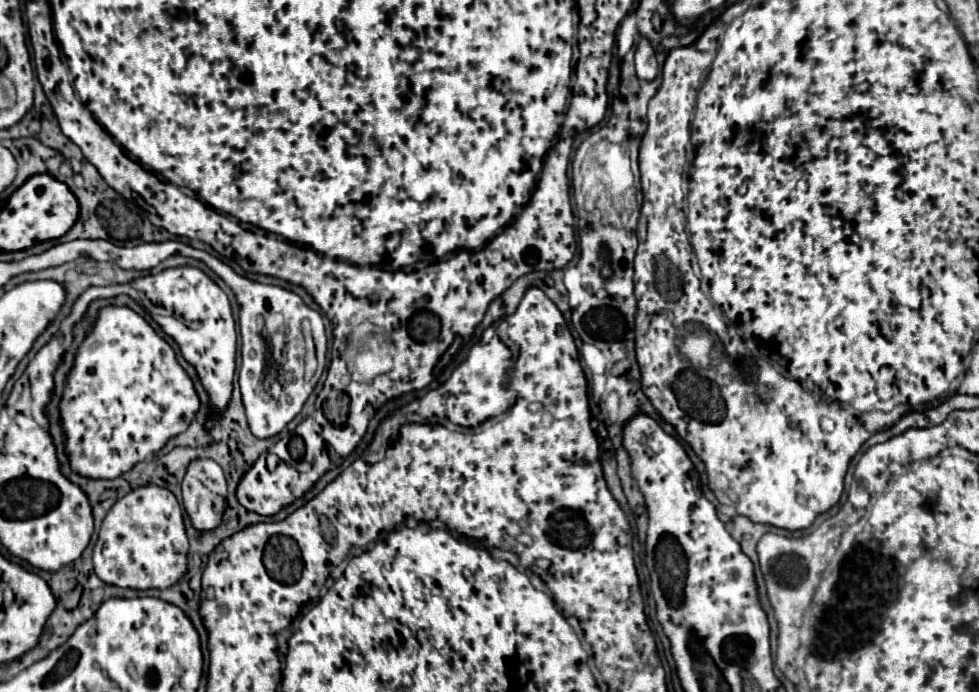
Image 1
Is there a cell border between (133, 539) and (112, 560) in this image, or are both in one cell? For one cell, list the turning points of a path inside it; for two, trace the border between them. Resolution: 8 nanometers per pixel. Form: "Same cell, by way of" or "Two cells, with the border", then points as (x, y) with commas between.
Same cell, by way of (121, 553), (112, 563)

